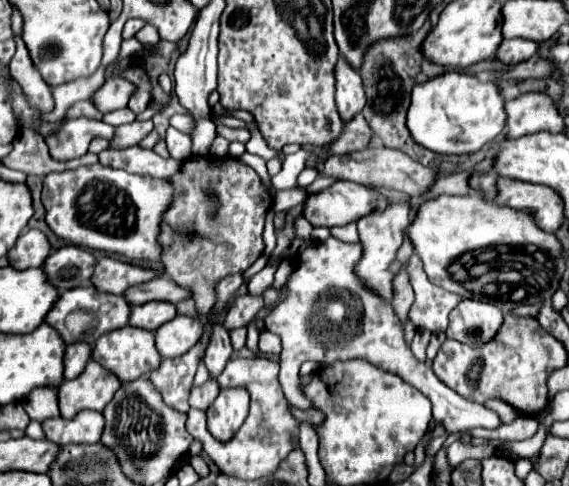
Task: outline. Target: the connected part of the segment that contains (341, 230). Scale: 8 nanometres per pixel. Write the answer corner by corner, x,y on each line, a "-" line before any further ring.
349,223
349,225
343,225
343,227
333,227
331,229
331,235
333,237
339,237
341,241
347,241
347,243
359,241
359,231
357,231
357,225
355,223

